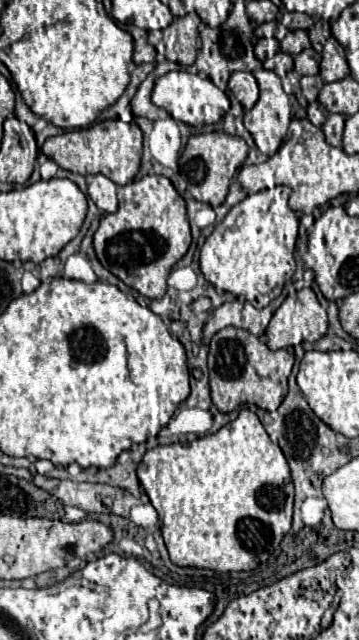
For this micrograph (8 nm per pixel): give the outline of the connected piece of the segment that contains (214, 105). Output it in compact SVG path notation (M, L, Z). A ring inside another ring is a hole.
M174 70L160 76L152 90L152 102L164 108L174 120L180 120L190 126L216 124L230 110L228 96L222 90L218 90L210 78L200 78L198 74L190 74L186 70Z

